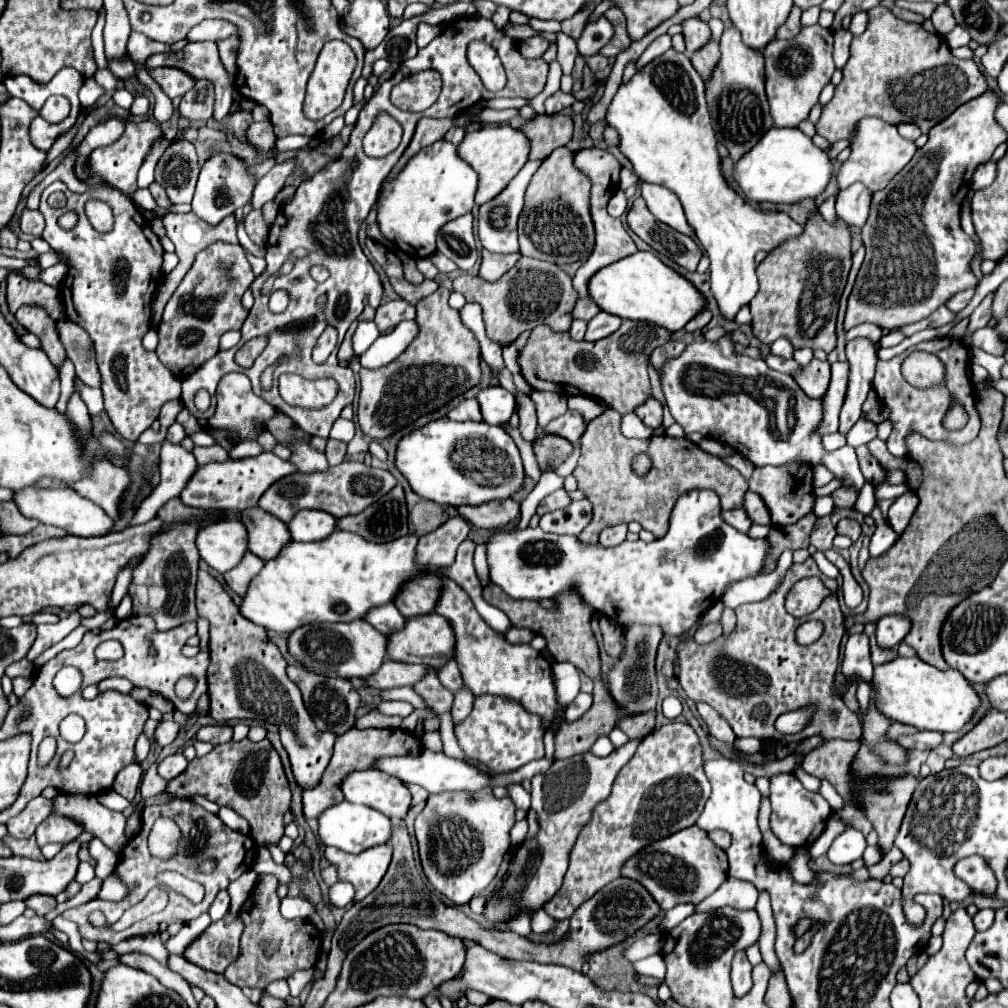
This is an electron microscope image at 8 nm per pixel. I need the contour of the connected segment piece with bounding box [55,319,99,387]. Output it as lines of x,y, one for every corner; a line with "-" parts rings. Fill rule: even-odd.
59,319
55,327
67,351
67,357
75,365
75,375
87,387
99,387
99,369
95,363
95,349
87,331
79,327
77,323
71,323
69,319

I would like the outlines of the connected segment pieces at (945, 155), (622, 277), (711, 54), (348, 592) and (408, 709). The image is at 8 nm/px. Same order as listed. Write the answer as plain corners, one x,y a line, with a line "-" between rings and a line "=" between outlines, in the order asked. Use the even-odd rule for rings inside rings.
987,91
981,97
955,109
951,117
943,119
929,131
929,141
921,149
917,149
915,157
895,175
895,179
885,189
873,193
871,213
863,227
863,243
867,255
847,301
843,323
845,331
859,323
875,323
883,331
895,331
929,317
941,305
947,305
947,309
953,313
959,313
967,307
975,293
969,287
977,285
977,277
971,273
969,267
975,255
975,245
961,227
961,203
971,187
975,167
985,163
993,155
993,151
1007,139
1007,133
993,119
997,103
997,95
993,91
=
637,251
619,263
611,263
599,269
587,283
589,297
605,313
617,315
621,319
651,321
669,331
683,329
691,317
695,317
705,307
705,297
679,273
661,263
649,251
=
709,39
701,49
697,49
691,55
691,63
703,79
707,79
707,75
711,75
711,67
715,67
717,61
719,61
719,43
715,39
=
339,529
323,541
291,541
277,557
267,559
263,569
251,579
239,613
277,633
291,633
303,623
361,619
369,607
393,601
401,583
419,571
415,567
415,543
415,535
405,535
391,543
375,545
=
381,701
377,705
377,711
383,715
397,715
397,717
409,717
413,713
413,707
403,701

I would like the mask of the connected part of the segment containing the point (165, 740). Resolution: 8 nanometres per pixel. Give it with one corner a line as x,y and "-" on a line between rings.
163,719
161,725
155,731
155,741
165,747
165,745
169,745
169,743
175,741
175,737
179,735
179,731
181,731
179,723
175,723
173,719

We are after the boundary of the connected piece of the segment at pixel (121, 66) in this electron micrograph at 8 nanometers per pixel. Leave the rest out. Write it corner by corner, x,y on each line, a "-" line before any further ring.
125,53
119,59
107,59
107,65
123,81
127,81
131,77
137,77
137,67
135,67
135,63
133,63
133,59
131,59
129,53

